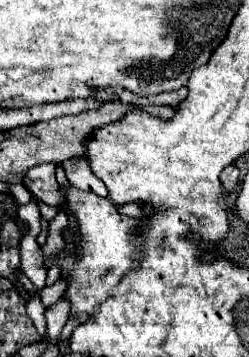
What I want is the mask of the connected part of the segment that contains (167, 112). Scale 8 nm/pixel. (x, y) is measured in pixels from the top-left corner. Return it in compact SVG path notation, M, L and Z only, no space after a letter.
M147 106L145 112L149 116L159 116L161 120L167 120L167 118L171 118L175 114L175 108L173 106Z

